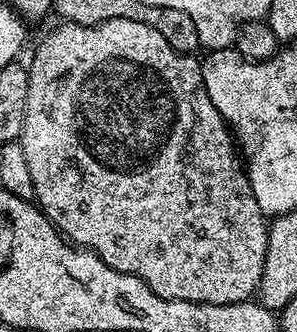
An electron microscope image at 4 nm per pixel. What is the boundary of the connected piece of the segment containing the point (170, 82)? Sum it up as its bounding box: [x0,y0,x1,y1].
[18,18,269,305]

